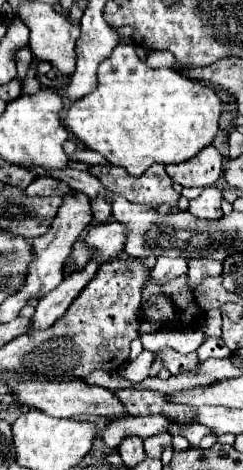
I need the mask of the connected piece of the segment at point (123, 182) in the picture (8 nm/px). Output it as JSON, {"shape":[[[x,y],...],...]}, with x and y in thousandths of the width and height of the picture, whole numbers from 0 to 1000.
{"shape":[[[671,349],[626,351],[580,377],[547,377],[514,360],[473,351],[374,355],[366,366],[407,377],[449,406],[506,415],[539,432],[613,432],[630,440],[687,432],[720,440],[745,419],[712,402],[704,377],[679,368]]]}

